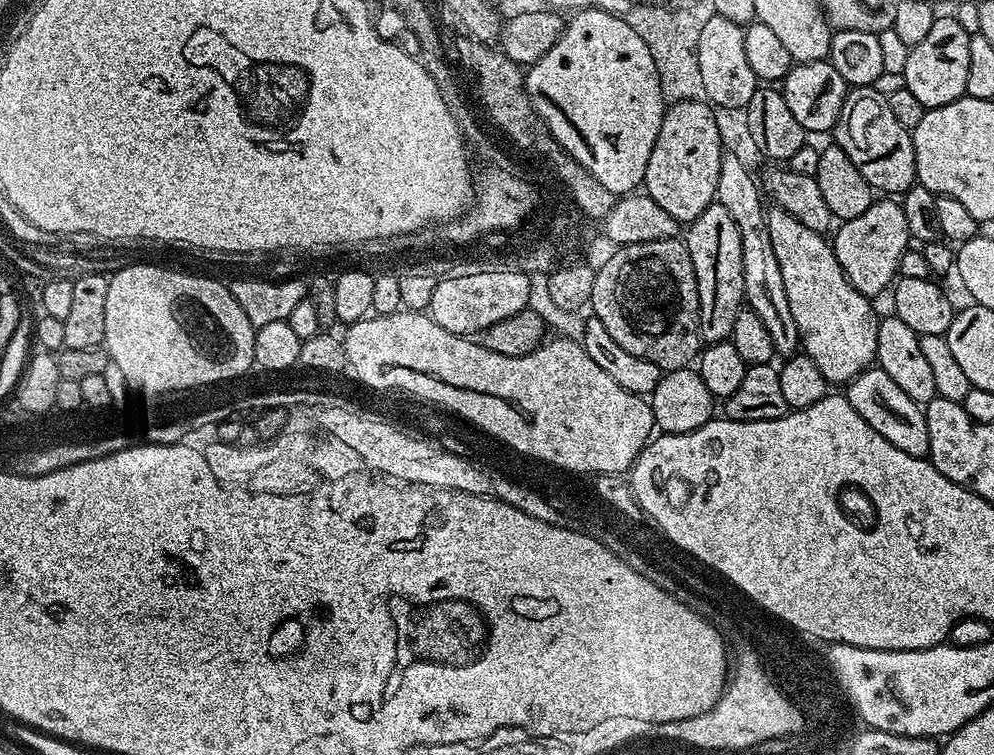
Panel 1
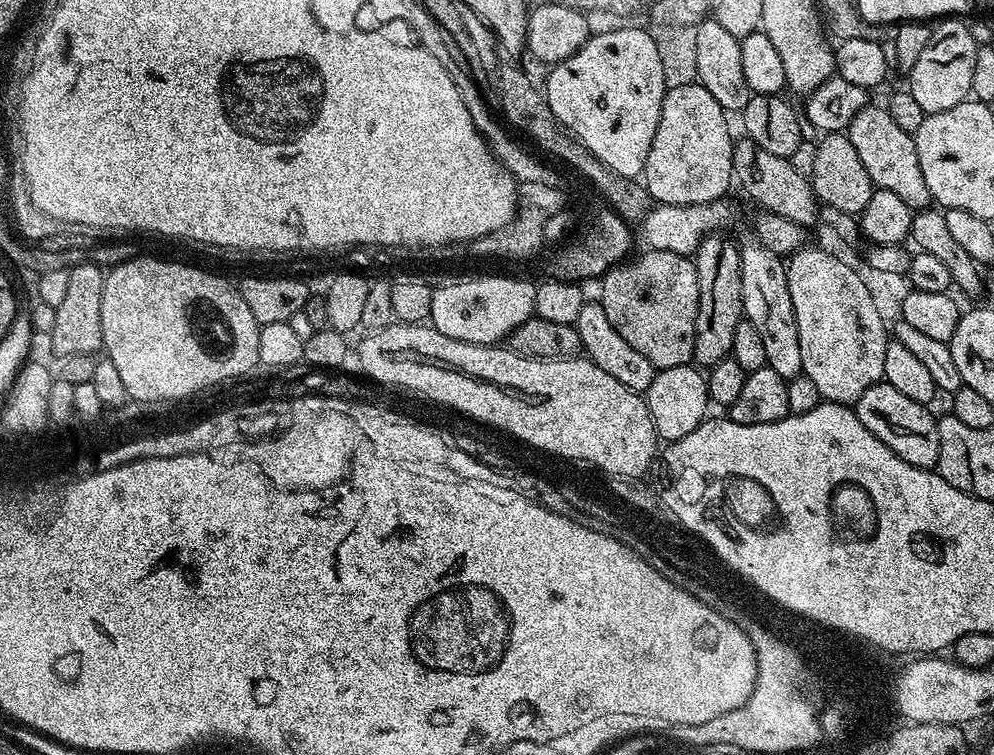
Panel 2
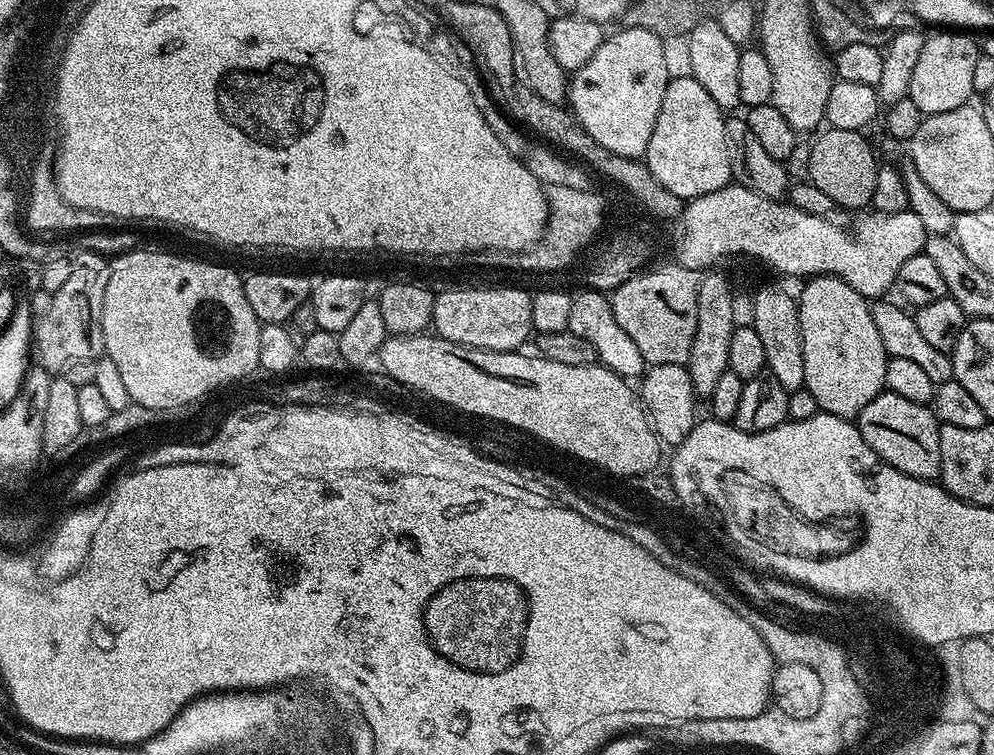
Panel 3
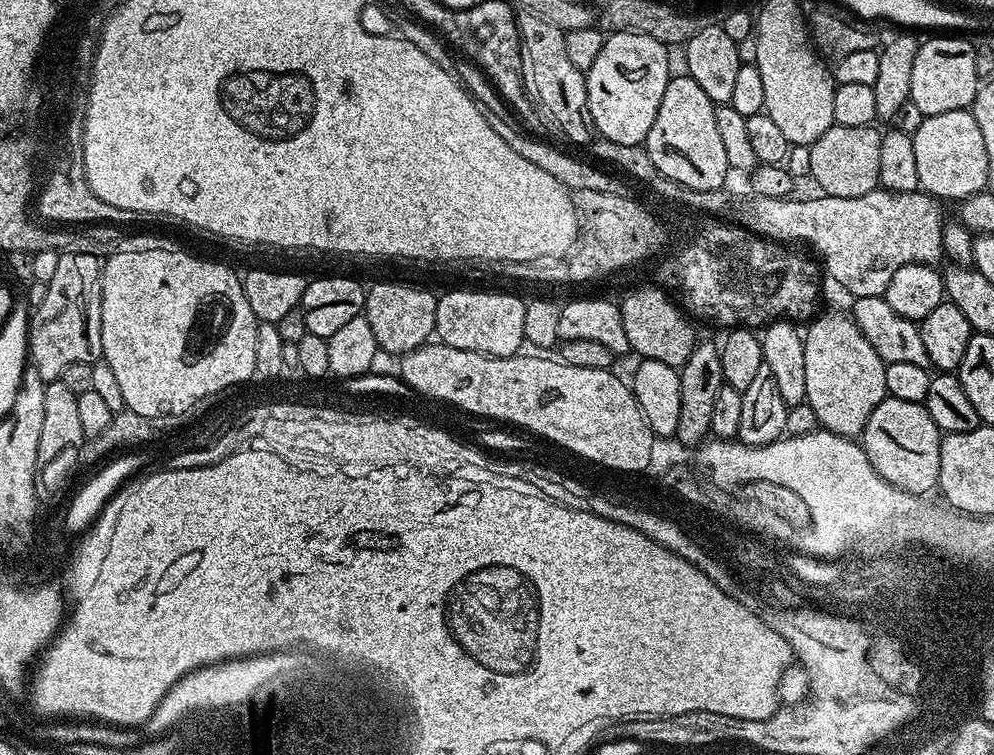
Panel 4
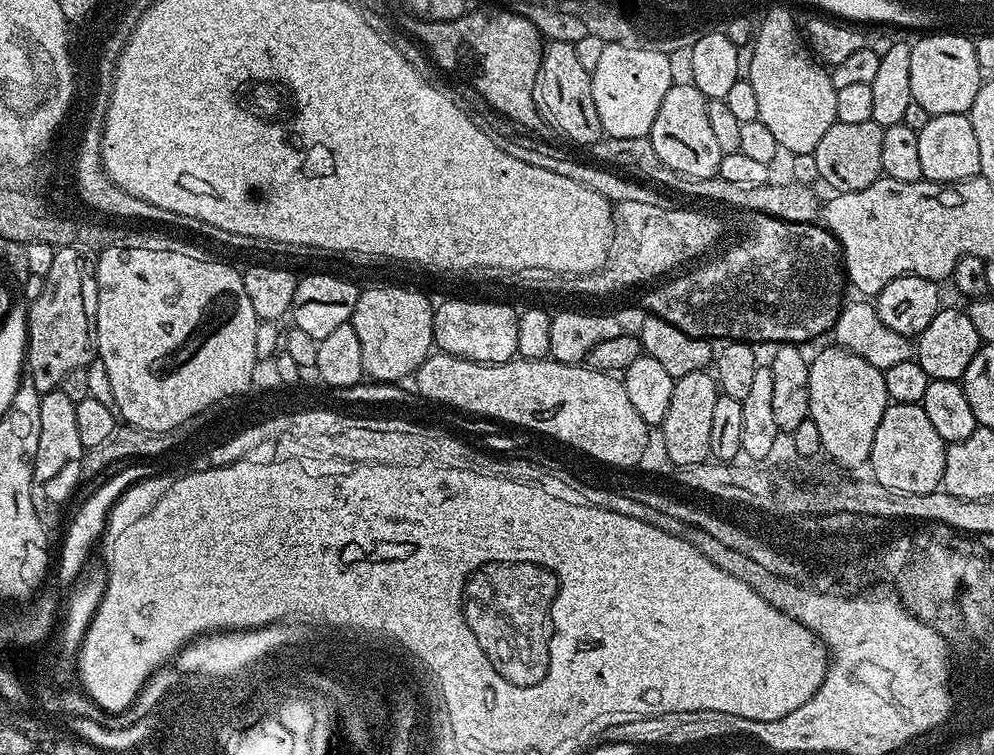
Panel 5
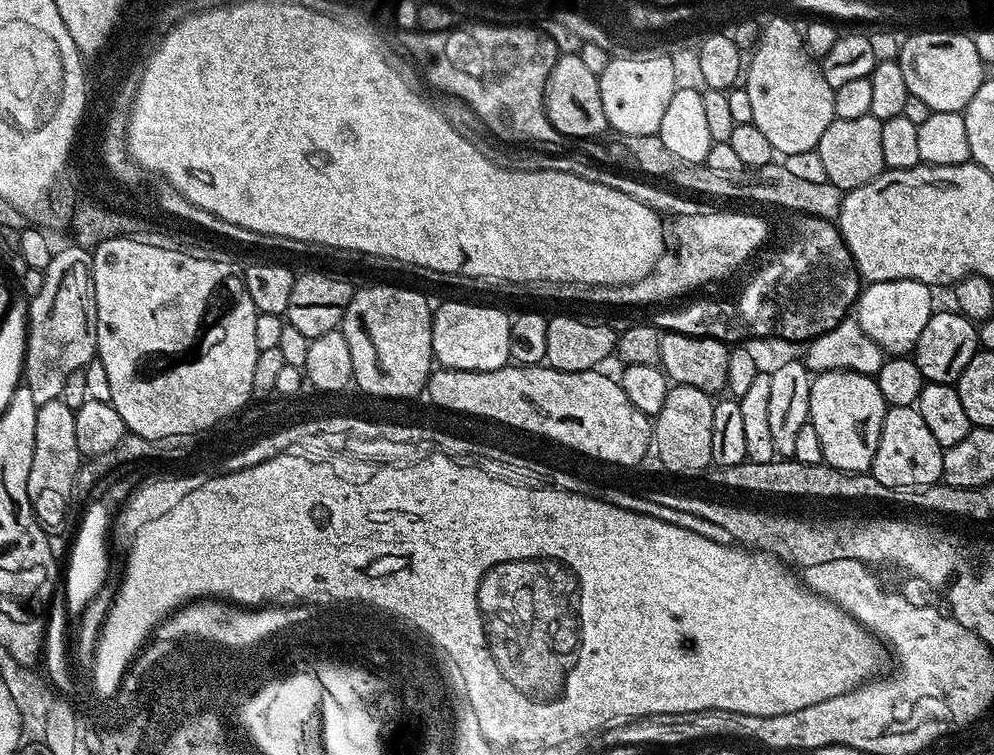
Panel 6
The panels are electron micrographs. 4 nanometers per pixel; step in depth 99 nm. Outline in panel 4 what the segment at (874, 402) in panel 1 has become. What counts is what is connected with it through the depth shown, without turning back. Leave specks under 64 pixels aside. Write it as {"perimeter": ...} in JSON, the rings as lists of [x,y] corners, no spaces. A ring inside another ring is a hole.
{"perimeter":[[[888,396],[870,414],[862,433],[862,447],[870,466],[886,482],[898,490],[913,492],[915,496],[924,496],[939,485],[938,458],[942,433],[934,418],[930,418],[923,404],[902,402],[902,398]]]}

